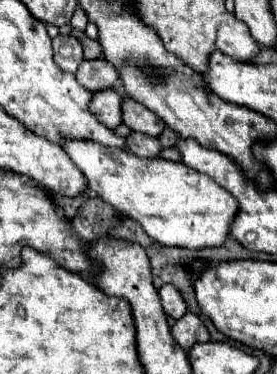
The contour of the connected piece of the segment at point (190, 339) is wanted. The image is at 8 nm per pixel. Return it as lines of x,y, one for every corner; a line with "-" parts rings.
187,312
183,318
179,318
171,328
171,334
179,342
179,346
185,350
189,350
197,342
209,342
209,332
205,324
193,312

